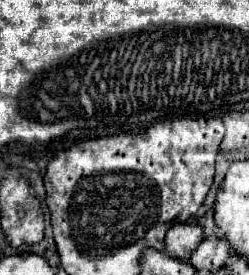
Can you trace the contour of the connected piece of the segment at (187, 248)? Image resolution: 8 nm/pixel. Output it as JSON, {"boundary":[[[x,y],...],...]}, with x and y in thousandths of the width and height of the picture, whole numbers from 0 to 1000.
{"boundary":[[[715,811],[667,855],[667,913],[723,942],[755,942],[811,884],[819,847],[787,811]]]}

